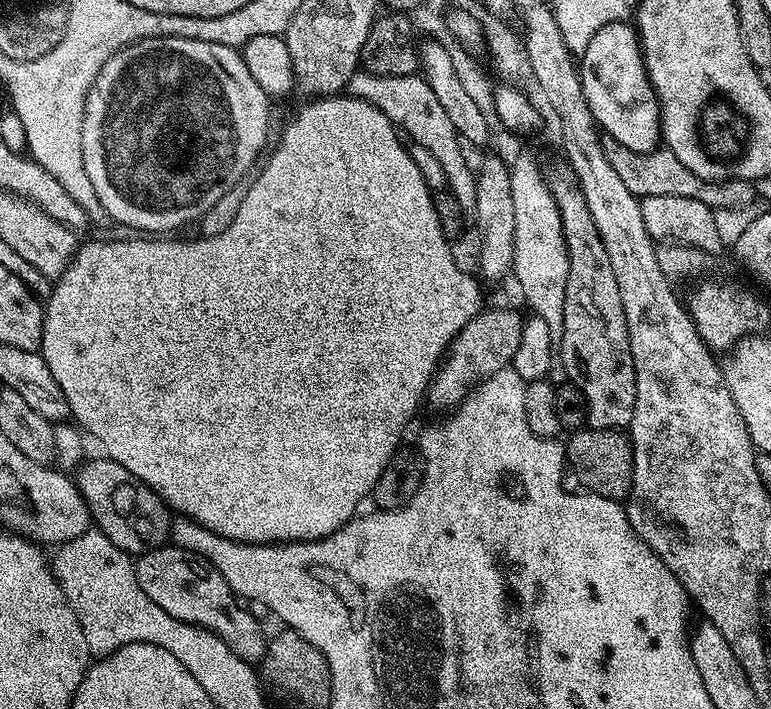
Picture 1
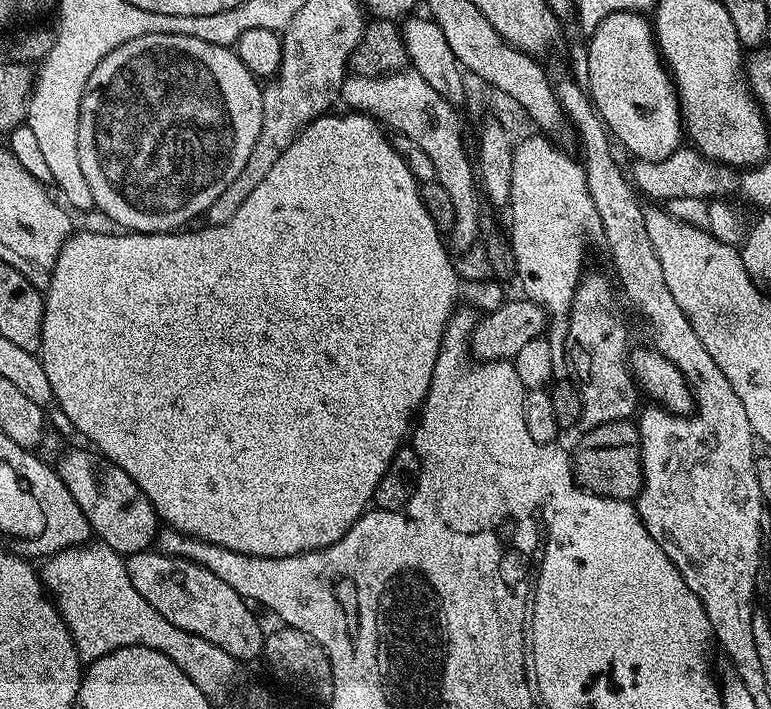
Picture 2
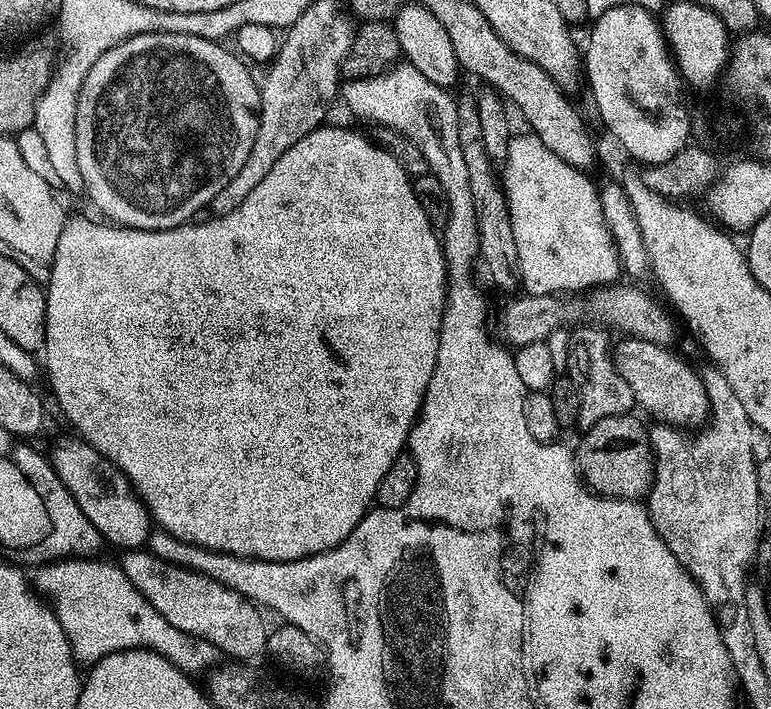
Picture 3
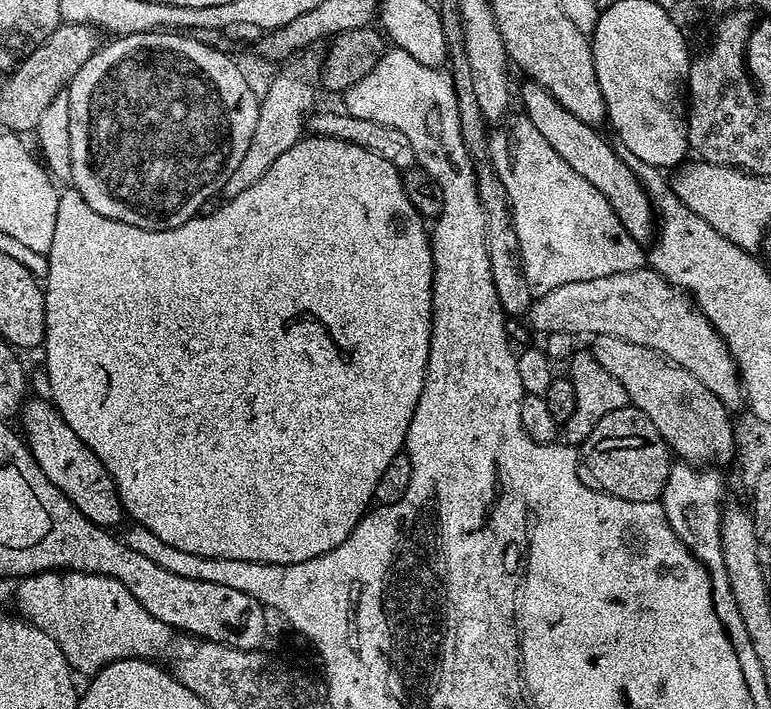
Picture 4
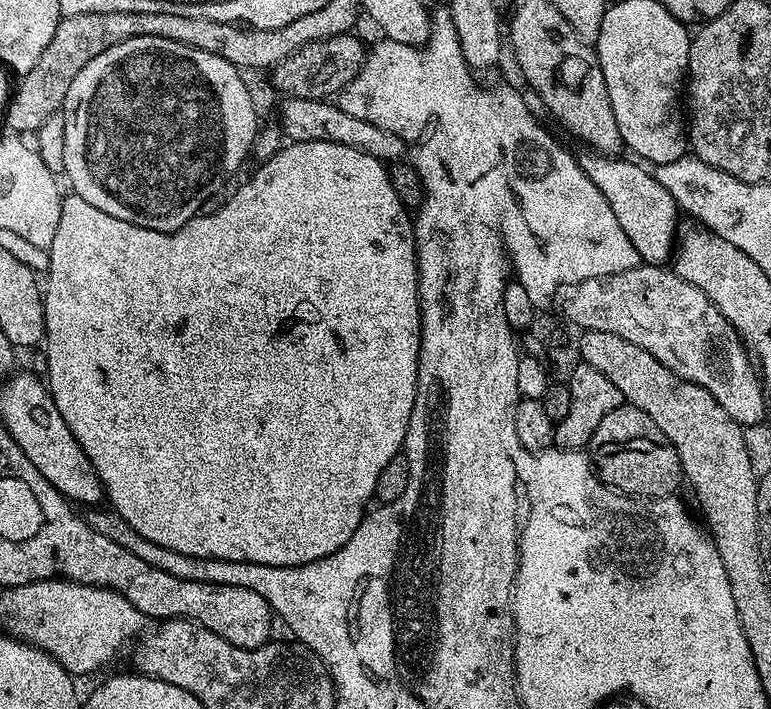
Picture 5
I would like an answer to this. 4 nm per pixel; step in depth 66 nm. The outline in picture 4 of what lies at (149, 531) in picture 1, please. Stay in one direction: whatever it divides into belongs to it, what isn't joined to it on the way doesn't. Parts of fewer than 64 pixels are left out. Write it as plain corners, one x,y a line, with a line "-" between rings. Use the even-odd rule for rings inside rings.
25,399
22,409
22,436
32,452
34,462
42,466
42,474
46,474
46,478
54,482
54,486
58,486
58,490
62,490
66,498
70,498
72,505
83,516
90,518
90,522
100,528
115,529
115,524
120,519
125,519
126,513
114,478
108,473
106,466
102,466
94,450
90,450
90,446
86,446
86,442
82,442
82,438
78,438
78,434
74,434
70,426
66,426
55,404
44,400

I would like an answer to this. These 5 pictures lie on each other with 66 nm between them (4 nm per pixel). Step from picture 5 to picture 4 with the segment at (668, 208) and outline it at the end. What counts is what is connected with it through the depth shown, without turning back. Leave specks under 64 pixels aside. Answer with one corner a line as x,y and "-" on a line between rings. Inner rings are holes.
524,82
521,88
518,88
518,100
524,103
522,108
523,115
527,116
530,122
534,122
534,127
546,142
598,194
607,204
607,207
620,220
620,227
626,230
626,234
633,242
648,242
654,236
654,209
652,201
648,199
648,193
644,191
636,175
626,166
626,162
620,160
620,152
612,149
602,137
599,136
597,129
591,124
582,122
570,114
559,102
554,99
541,84

